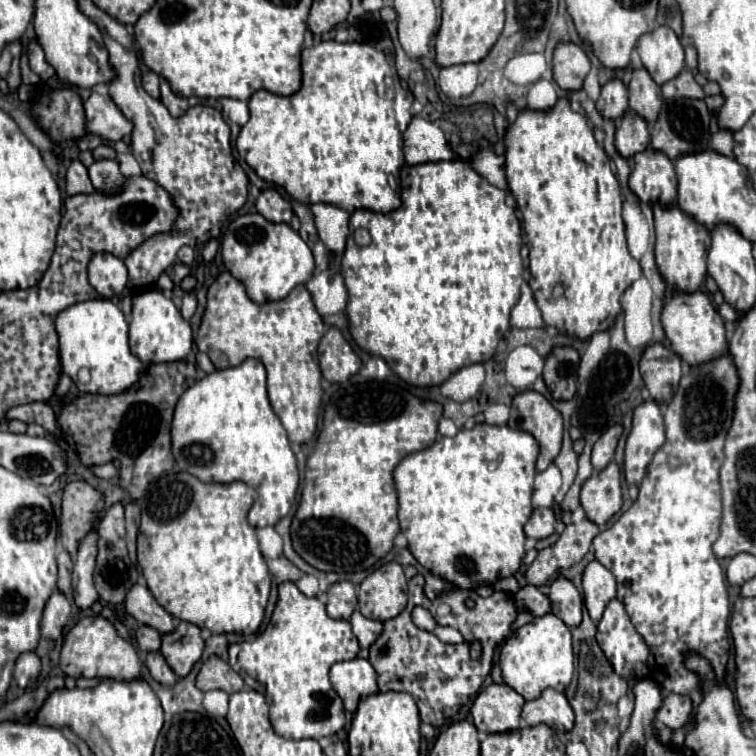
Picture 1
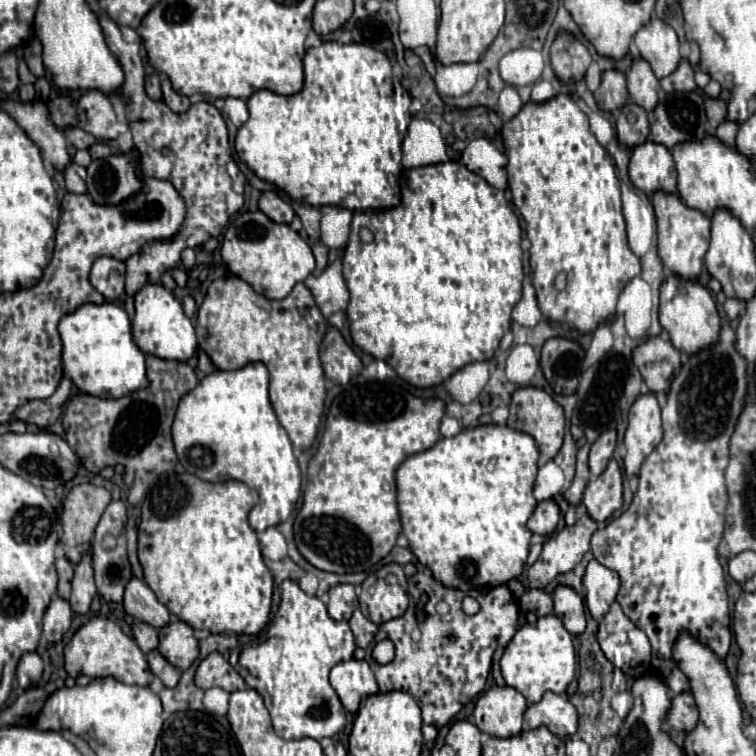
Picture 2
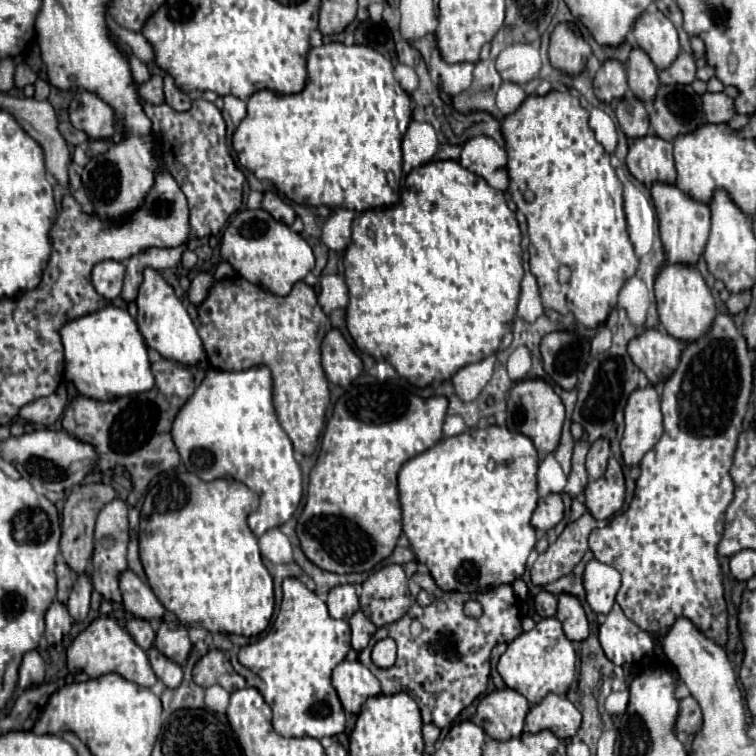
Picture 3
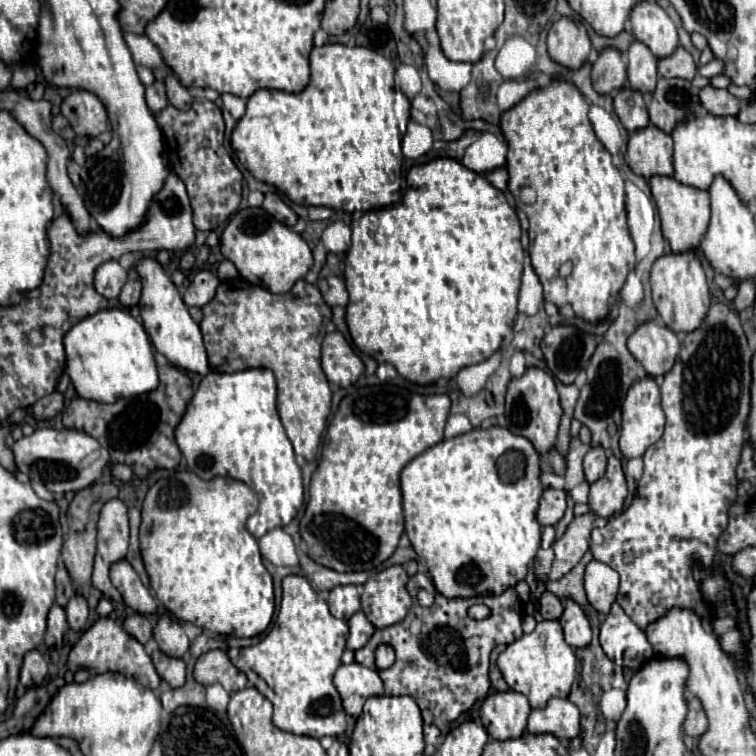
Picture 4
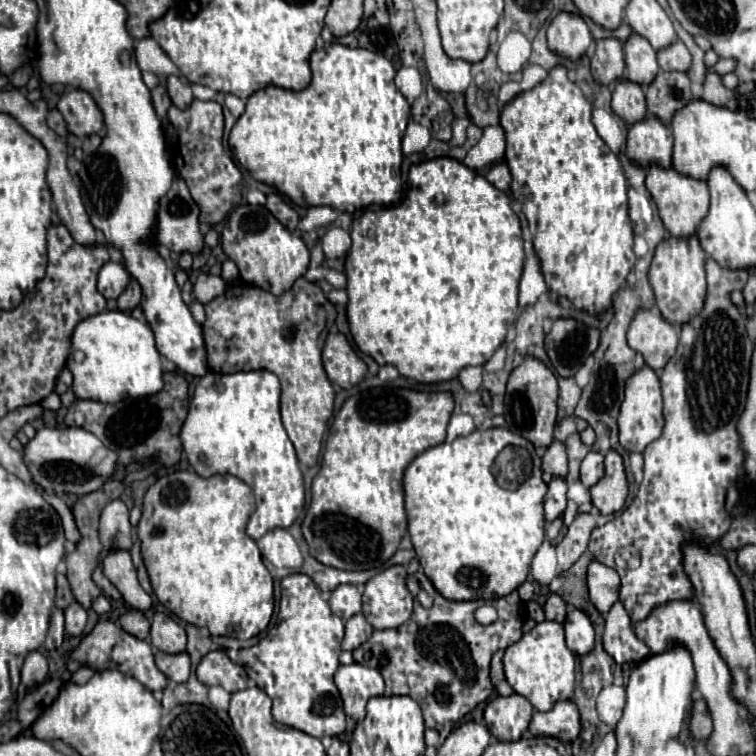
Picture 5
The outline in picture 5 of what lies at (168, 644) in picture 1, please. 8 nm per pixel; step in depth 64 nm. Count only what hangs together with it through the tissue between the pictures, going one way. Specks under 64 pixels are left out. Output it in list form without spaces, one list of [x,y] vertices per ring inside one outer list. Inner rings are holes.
[[[156,614],[152,620],[152,630],[150,630],[152,644],[166,652],[166,654],[180,654],[186,650],[186,630],[174,622],[168,614]]]

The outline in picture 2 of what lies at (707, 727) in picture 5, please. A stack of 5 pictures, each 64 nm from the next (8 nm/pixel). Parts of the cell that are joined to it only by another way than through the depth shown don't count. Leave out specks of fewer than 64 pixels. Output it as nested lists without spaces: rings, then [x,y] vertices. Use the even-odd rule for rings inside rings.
[[[678,694],[672,698],[672,706],[666,714],[666,724],[676,730],[692,730],[698,722],[698,710],[692,694]]]

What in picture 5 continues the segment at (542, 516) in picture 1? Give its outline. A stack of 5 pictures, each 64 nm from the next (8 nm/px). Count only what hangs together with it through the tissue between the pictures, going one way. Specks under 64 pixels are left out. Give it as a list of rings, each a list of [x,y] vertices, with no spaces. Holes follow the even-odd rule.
[[[552,478],[548,484],[548,492],[544,496],[544,518],[546,522],[554,522],[562,516],[566,508],[566,482],[560,478]]]

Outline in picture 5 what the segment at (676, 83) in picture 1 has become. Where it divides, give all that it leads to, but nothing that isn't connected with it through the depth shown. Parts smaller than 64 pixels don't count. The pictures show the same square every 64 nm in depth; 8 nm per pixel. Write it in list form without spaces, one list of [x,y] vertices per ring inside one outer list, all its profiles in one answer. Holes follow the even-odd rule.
[[[676,40],[672,46],[658,52],[658,66],[664,72],[674,72],[674,70],[688,72],[692,66],[692,56],[686,50],[686,46],[680,40]]]

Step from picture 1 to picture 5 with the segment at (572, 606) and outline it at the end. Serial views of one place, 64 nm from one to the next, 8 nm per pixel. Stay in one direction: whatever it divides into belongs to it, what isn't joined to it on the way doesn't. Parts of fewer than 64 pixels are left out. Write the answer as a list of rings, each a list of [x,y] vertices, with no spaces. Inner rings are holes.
[[[570,608],[568,618],[564,620],[564,630],[566,630],[566,644],[572,652],[582,656],[594,648],[594,628],[582,610]]]

